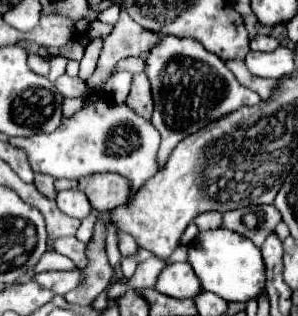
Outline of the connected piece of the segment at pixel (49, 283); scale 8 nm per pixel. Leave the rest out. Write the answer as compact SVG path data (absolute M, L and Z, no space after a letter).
M50 271L50 273L38 273L30 277L28 273L22 277L22 281L38 281L42 287L66 295L70 289L76 289L80 285L80 271Z

